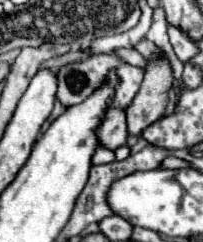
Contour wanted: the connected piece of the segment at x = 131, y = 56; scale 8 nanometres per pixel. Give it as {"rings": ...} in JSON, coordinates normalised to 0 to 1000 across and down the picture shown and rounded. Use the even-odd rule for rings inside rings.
{"rings":[[[567,202],[567,227],[586,244],[606,244],[616,260],[645,260],[645,269],[675,269],[675,277],[704,277],[704,285],[724,269],[714,244],[704,244],[704,227],[675,219],[675,211],[645,211],[645,202]]]}

